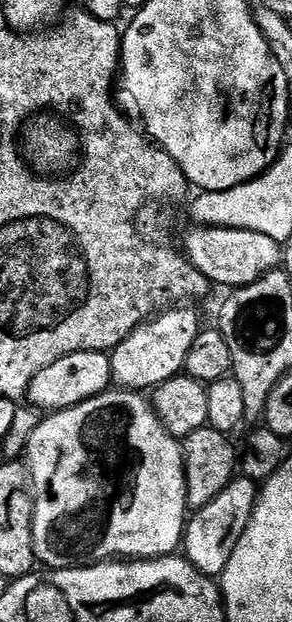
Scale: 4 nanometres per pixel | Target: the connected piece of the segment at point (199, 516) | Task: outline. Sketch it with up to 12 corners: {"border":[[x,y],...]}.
{"border":[[240,474],[187,517],[182,552],[223,576],[250,522],[257,481]]}

